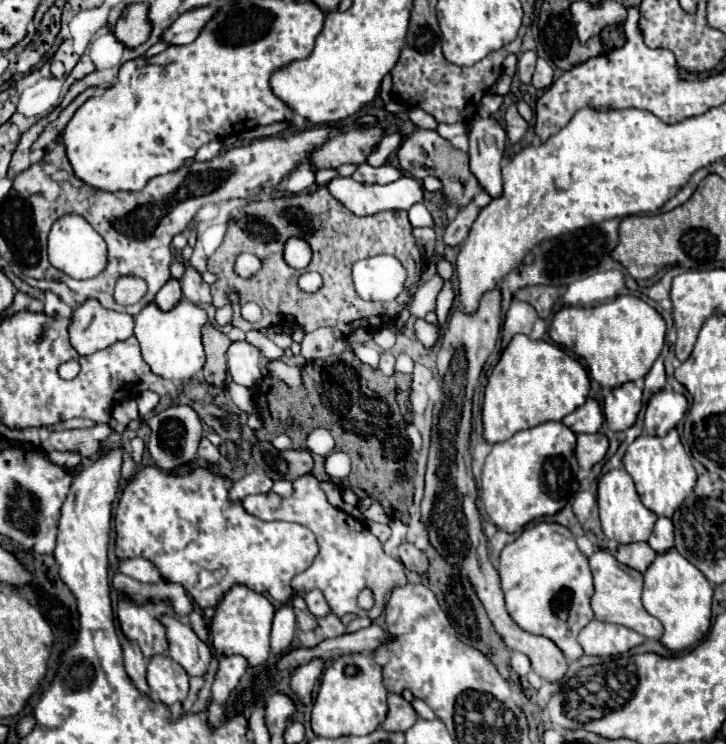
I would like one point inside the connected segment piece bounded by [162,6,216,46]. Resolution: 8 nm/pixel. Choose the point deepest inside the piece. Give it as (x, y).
(185, 29)

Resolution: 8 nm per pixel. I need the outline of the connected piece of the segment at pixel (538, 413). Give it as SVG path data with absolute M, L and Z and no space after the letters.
M524 334L512 338L500 356L500 362L492 370L486 396L482 404L484 440L490 444L504 442L520 430L540 426L550 420L562 420L566 414L580 408L590 390L588 372L582 364L544 340L530 340Z

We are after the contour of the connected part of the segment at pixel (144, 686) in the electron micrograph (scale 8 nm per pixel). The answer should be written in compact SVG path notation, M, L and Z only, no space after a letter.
M128 642L124 646L124 668L126 668L126 674L130 676L132 684L140 692L150 696L150 688L148 688L148 682L146 682L146 664L148 664L148 660L142 656L140 648L136 646L136 642Z

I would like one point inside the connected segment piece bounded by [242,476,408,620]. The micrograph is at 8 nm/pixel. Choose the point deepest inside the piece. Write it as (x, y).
(351, 558)

